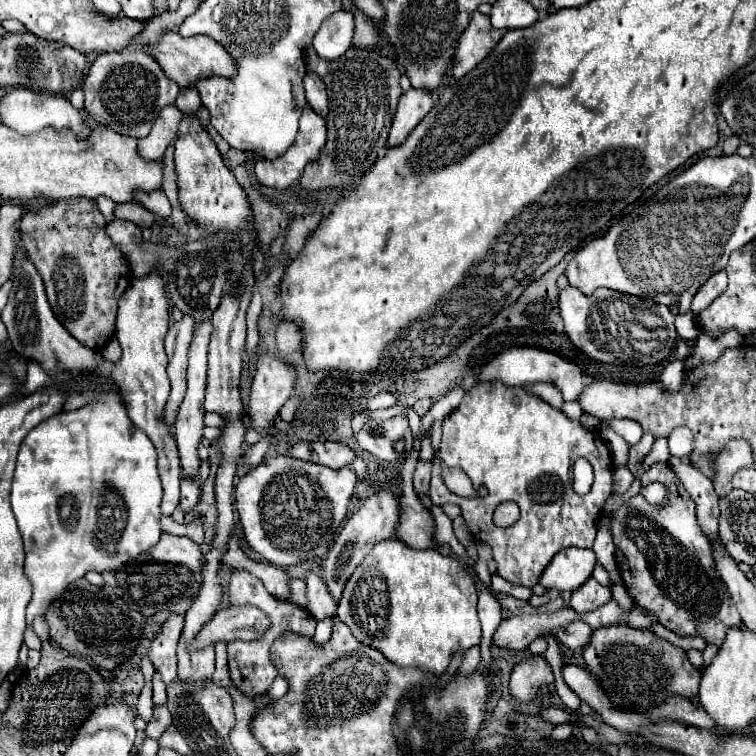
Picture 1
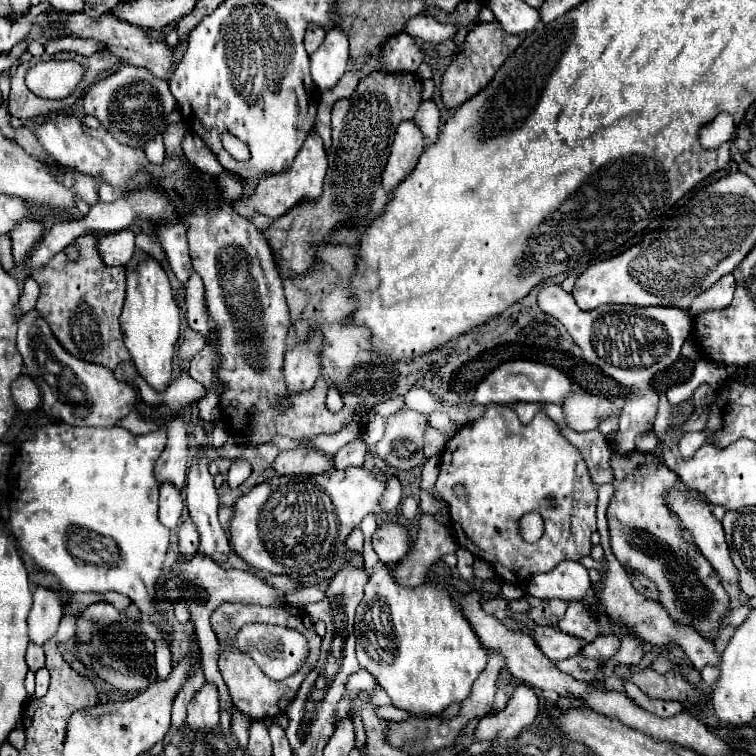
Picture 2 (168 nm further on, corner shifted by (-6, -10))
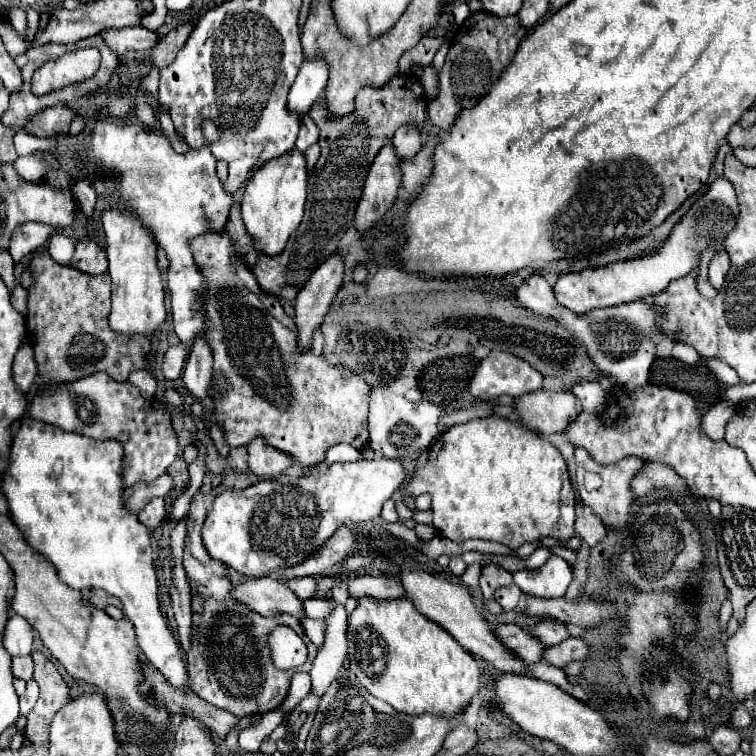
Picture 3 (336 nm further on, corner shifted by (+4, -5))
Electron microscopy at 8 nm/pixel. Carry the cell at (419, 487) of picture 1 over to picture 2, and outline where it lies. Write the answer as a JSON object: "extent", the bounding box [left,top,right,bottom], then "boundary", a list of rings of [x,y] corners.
{"extent":[395,514,457,586],"boundary":[[[421,514],[417,540],[409,550],[409,554],[405,556],[405,560],[401,560],[395,566],[395,578],[407,586],[419,586],[425,582],[429,566],[441,556],[455,550],[457,542],[453,530],[437,522],[433,514]]]}

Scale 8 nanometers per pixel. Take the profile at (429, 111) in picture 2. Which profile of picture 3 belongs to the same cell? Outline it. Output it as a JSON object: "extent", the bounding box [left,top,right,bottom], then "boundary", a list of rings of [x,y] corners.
{"extent":[393,125,421,159],"boundary":[[[413,125],[399,127],[393,137],[393,149],[399,159],[409,159],[421,149],[421,133]]]}

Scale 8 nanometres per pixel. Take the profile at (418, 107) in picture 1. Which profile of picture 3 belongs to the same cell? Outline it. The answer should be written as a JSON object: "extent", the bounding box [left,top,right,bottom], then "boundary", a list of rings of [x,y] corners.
{"extent":[355,143,401,233],"boundary":[[[389,143],[379,151],[365,179],[363,195],[355,211],[355,229],[359,233],[365,233],[367,229],[375,227],[377,221],[391,209],[399,185],[401,185],[399,159],[397,155],[393,155],[393,147]]]}

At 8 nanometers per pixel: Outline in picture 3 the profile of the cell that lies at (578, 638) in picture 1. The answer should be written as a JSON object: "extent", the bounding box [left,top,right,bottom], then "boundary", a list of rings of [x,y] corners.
{"extent":[493,623,545,663],"boundary":[[[509,623],[509,625],[495,625],[493,631],[497,633],[497,639],[501,639],[501,643],[509,651],[513,651],[513,655],[523,659],[525,663],[541,661],[541,653],[545,649],[545,645],[541,645],[535,637],[531,637],[527,629],[521,629],[521,627]]]}

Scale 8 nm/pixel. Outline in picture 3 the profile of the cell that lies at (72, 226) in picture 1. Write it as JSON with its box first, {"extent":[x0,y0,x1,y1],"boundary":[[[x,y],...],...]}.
{"extent":[27,253,151,387],"boundary":[[[37,253],[29,265],[31,273],[33,273],[33,279],[35,279],[35,285],[29,289],[29,313],[27,313],[27,339],[29,343],[33,343],[33,351],[35,351],[35,361],[39,365],[39,379],[45,387],[51,387],[51,385],[65,385],[65,383],[73,383],[73,379],[83,379],[87,375],[93,375],[93,373],[107,373],[111,375],[115,381],[127,381],[129,373],[131,371],[137,371],[137,369],[149,369],[147,365],[147,355],[151,353],[151,339],[145,337],[145,335],[133,335],[133,339],[129,339],[127,335],[117,335],[111,327],[109,327],[109,307],[111,307],[111,279],[107,273],[103,275],[85,275],[73,267],[63,267],[63,265],[57,265],[53,259],[49,259],[49,253]]]}

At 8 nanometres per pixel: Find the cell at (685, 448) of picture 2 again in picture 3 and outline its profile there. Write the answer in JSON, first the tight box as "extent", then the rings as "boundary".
{"extent":[703,401,737,439],"boundary":[[[721,401],[717,405],[713,405],[705,415],[703,415],[703,431],[711,437],[711,439],[723,439],[725,437],[725,429],[727,423],[731,421],[731,417],[737,413],[737,405],[731,401]]]}

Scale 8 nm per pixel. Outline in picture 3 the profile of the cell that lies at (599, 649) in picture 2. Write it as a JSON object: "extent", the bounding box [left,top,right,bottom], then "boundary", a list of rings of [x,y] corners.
{"extent":[543,637,589,669],"boundary":[[[569,637],[563,643],[545,649],[543,651],[543,661],[547,661],[553,667],[565,669],[569,663],[585,659],[585,655],[589,655],[589,647],[581,639]]]}

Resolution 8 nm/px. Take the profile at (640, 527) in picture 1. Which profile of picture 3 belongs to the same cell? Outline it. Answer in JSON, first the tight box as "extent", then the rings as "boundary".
{"extent":[575,449,645,527],"boundary":[[[575,449],[575,463],[577,463],[577,481],[579,481],[579,497],[581,501],[593,509],[595,515],[601,517],[601,521],[607,527],[623,527],[629,519],[629,511],[633,505],[631,497],[631,479],[633,475],[643,467],[645,461],[635,457],[625,457],[619,463],[613,465],[599,465],[595,463],[585,449]]]}

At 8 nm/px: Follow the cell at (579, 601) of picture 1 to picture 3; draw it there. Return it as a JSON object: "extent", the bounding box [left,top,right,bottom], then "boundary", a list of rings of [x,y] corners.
{"extent":[531,619,569,647],"boundary":[[[545,619],[545,621],[537,623],[537,627],[531,631],[531,635],[535,639],[539,639],[545,647],[553,647],[569,637],[565,625],[559,621],[553,621],[553,619]]]}

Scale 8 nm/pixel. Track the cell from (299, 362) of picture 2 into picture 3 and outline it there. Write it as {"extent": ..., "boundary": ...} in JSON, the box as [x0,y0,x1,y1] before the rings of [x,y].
{"extent":[295,253,343,349],"boundary":[[[333,253],[315,273],[295,299],[295,323],[299,327],[299,347],[309,349],[315,327],[323,323],[329,305],[343,283],[343,257]]]}

